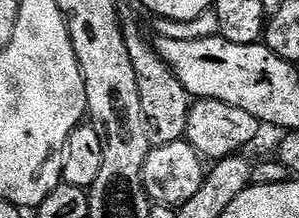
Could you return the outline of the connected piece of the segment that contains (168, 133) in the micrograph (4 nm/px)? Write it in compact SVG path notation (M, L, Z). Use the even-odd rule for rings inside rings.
M130 23L123 24L122 34L126 36L126 46L136 71L136 87L140 87L140 103L144 103L144 115L150 120L153 140L158 145L183 140L192 104L190 92L180 83L172 67L152 48L152 41L149 41L136 26Z

